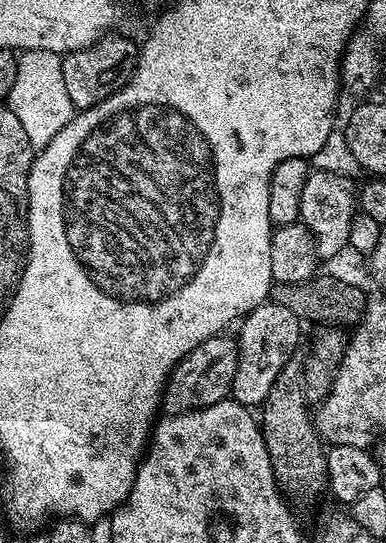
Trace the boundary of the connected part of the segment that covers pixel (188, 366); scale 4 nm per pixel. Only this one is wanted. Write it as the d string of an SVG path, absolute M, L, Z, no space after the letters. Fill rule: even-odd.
M227 336L205 339L205 343L189 351L189 355L185 355L175 366L161 402L162 408L167 409L168 414L188 413L194 409L213 407L213 403L221 403L231 397L233 375L237 375L239 362L239 343L234 336Z

